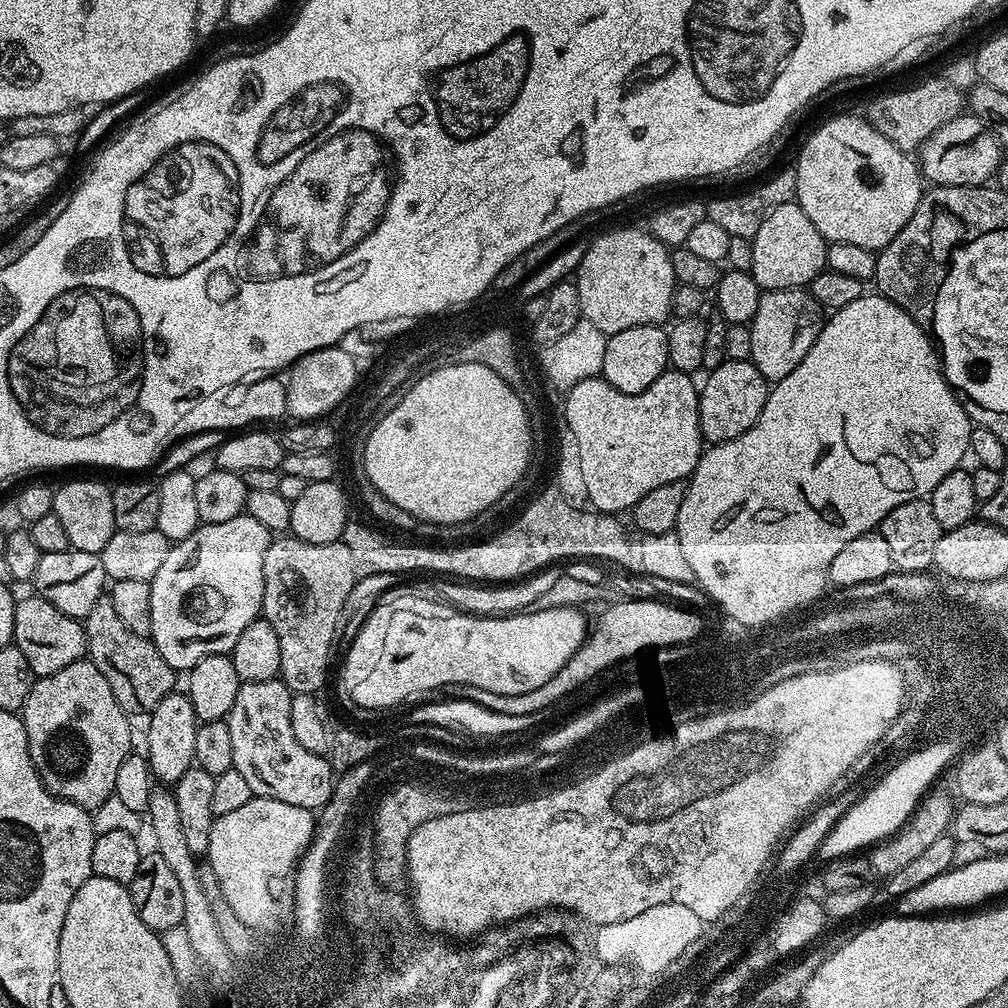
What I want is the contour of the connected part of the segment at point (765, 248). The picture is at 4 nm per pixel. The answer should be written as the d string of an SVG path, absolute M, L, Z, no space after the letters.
M795 202L775 208L762 222L762 226L758 226L758 234L751 237L751 241L752 253L754 254L751 273L762 290L804 288L811 285L813 278L823 272L828 263L828 244L824 236L818 234L814 222L810 222L810 218L806 218L806 214L800 209L800 205Z

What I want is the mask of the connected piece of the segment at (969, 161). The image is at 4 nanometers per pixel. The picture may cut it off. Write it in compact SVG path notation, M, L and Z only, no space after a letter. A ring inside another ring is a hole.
M971 114L955 116L944 124L918 150L918 167L925 181L939 186L984 186L1000 170L1002 149L1000 141L983 122Z

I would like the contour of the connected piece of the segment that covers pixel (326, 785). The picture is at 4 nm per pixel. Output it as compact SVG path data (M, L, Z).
M279 678L241 683L238 698L234 698L234 706L226 717L234 745L232 767L242 774L242 778L246 778L253 796L265 796L278 802L290 802L290 806L320 810L331 797L334 773L328 756L319 756L298 746L294 726L290 726L293 695Z

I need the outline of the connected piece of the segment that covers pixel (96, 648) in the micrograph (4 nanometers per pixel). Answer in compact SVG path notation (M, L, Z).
M111 598L100 599L83 617L82 623L88 639L87 659L102 670L102 678L110 682L110 690L114 690L114 698L125 712L151 714L158 702L162 702L162 698L169 696L177 687L177 669L164 661L151 639L134 634L134 630L126 630L126 622L118 618Z

